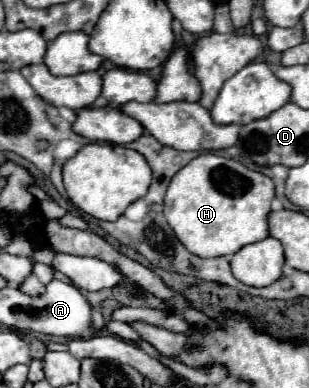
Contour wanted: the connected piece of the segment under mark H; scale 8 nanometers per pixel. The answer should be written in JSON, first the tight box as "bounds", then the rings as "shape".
{"bounds":[165,154,275,258],"shape":[[[201,154],[181,168],[165,196],[165,218],[179,236],[179,242],[201,258],[231,256],[247,244],[269,236],[267,216],[275,184],[265,174],[253,172],[247,166],[215,154]]]}

